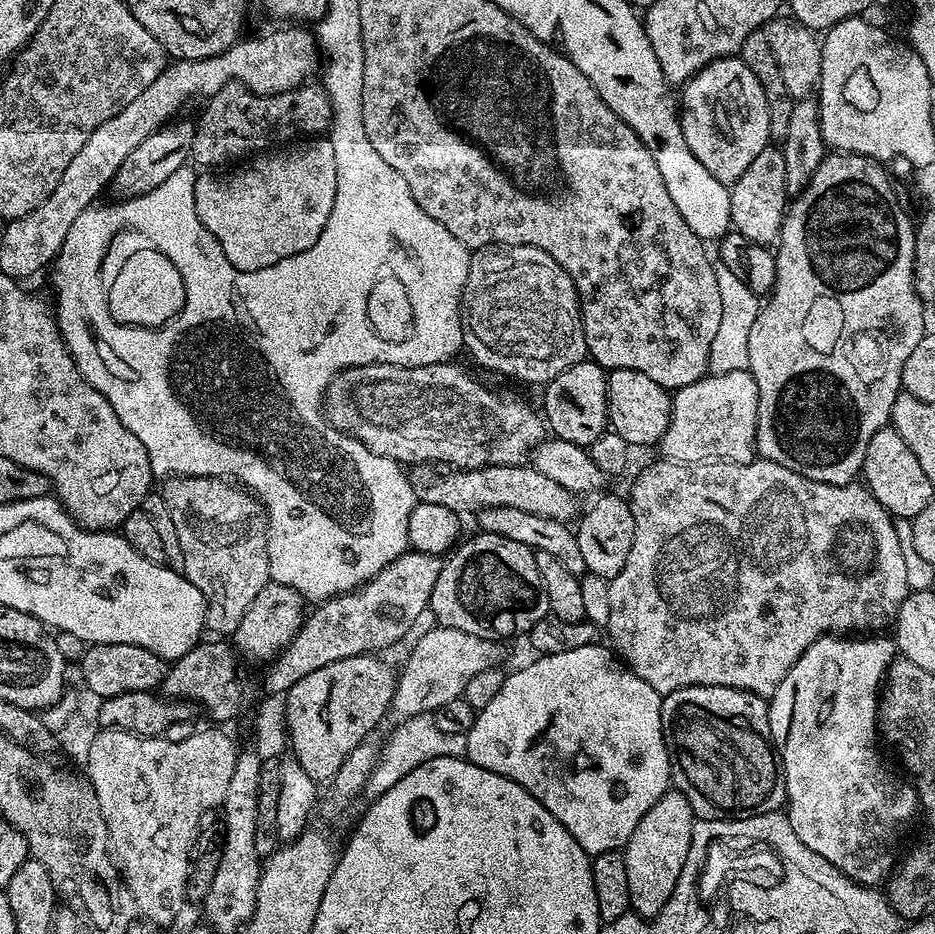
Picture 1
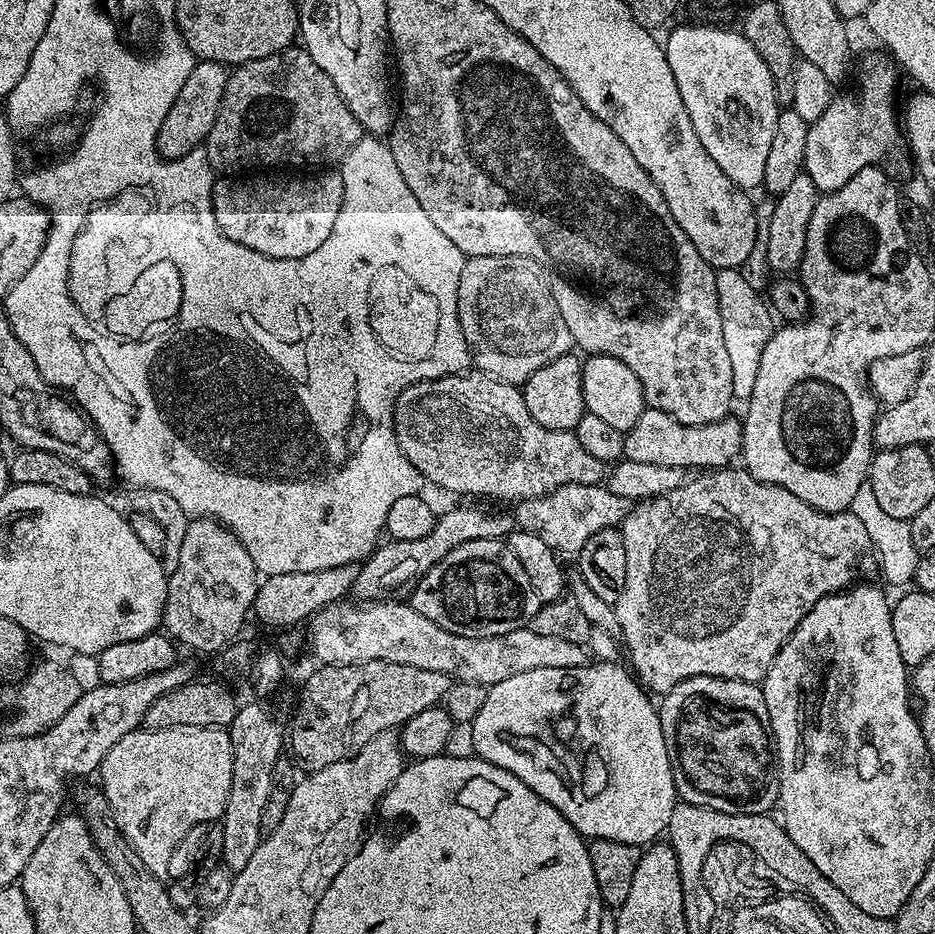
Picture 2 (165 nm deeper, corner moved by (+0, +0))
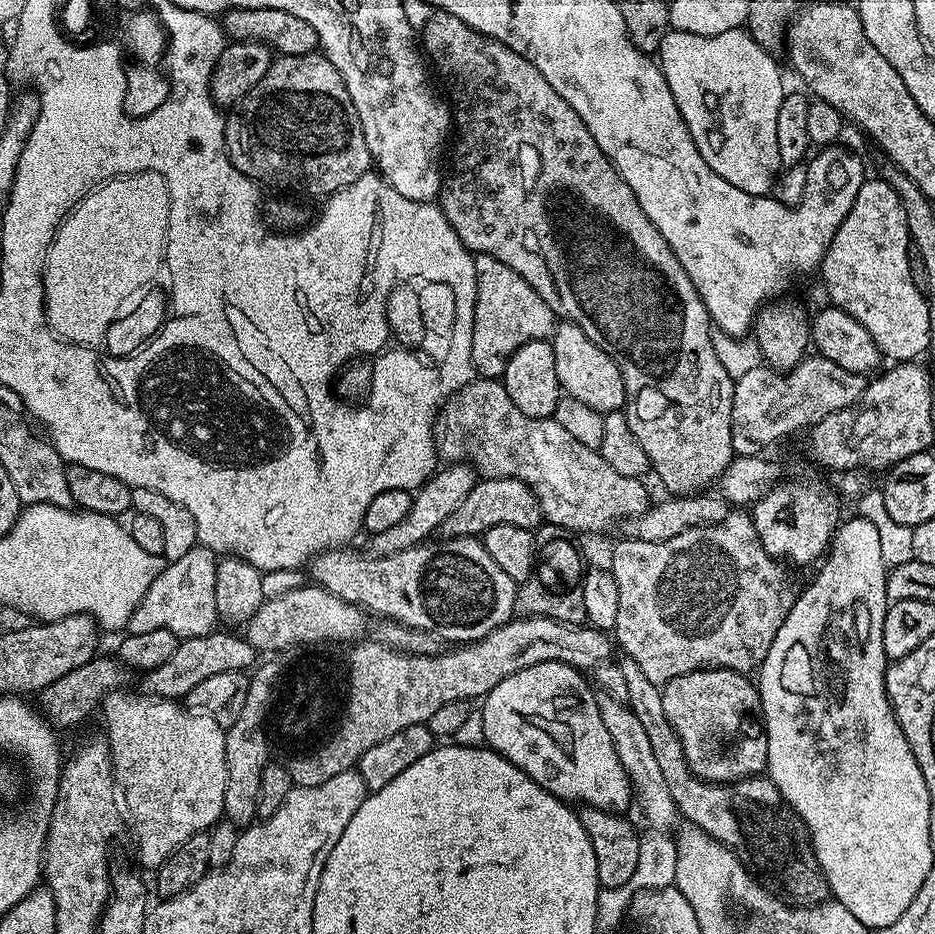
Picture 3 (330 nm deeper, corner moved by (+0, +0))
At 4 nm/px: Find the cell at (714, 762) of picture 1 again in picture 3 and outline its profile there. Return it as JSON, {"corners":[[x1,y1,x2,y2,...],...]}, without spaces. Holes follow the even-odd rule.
{"corners":[[699,668,697,672,682,674,674,678,662,688,662,710,666,710,666,718,670,718,670,724,678,734,682,742,682,748,686,754,686,760,691,770,700,780,706,780,709,784,732,784,736,780,744,780,748,776,761,775,768,767,768,739,764,729,764,718,760,715,760,689,752,684,743,672,731,672,728,668]]}

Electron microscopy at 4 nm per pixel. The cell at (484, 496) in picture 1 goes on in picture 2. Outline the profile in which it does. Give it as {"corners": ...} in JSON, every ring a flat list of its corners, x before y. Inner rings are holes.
{"corners":[[603,483,567,484,558,486,545,496,519,501,514,508,515,527,521,532,538,534,538,538,558,554,578,554,582,546,586,546,587,539,598,534,598,530,619,528,629,507,630,501,611,492]]}

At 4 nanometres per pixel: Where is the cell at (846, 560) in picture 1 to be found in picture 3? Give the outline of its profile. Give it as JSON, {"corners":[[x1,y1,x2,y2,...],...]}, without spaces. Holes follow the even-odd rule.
{"corners":[[729,511,728,517,718,521,717,524,691,528,674,538,666,538,666,542,642,542,631,538,624,538,621,541,621,544,613,550,612,564,610,563,614,582,618,582,618,622,614,629,614,640,624,656,634,658,634,662,638,662,638,670,642,670,642,674,646,674,650,682,663,686,682,674,697,672,699,668,728,668,731,672,745,674,755,673,759,669,766,654,770,654,770,646,774,643,774,637,778,635,782,622,786,622,786,614,792,609,797,593,792,592,792,584,784,573,785,565,762,546,758,530,747,511]]}

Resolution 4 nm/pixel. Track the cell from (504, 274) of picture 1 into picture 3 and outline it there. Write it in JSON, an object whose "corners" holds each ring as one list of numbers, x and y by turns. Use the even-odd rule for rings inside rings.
{"corners":[[477,255,476,261,476,301,474,302,474,330,472,331,472,366,481,377,500,378,506,370,506,362,526,342,546,340,551,337,558,317,552,313,550,306,542,302,538,290,522,278,522,274,514,274,510,266,498,262,498,258]]}

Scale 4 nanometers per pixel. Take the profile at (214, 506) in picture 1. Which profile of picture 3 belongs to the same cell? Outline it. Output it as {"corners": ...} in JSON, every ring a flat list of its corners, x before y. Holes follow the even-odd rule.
{"corners":[[197,546,182,558,165,563,158,578,150,582,146,598,138,604,138,610,130,618,127,634,146,634,149,630,170,630,180,640,189,640,217,631,221,619,215,606,214,588,218,582,217,553,209,548]]}

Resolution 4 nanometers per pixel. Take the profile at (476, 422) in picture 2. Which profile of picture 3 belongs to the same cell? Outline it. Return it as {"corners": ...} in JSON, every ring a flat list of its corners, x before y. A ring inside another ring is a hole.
{"corners":[[473,379,471,384,467,384,465,388,458,390,454,395,449,396,448,399,444,401,443,408,436,414,434,435,436,438,436,454,441,461,447,462,448,464,470,464,473,469,484,478,510,478,521,480,521,482,525,483,526,486,533,491,533,494,537,496,537,500,540,503,540,508,543,512,543,519,554,526,569,528,571,532,574,533,583,534,583,532,600,532,603,528,610,527,615,520,620,520,619,522,627,521,629,518,642,515,644,512,648,511,650,507,650,501,648,501,648,488,644,485,645,481,643,479,635,476,627,476,626,474,618,474,618,470,612,469,610,462,606,462,606,458,602,458,597,449,591,448,590,446,582,446,582,442,577,442,565,428,558,426,558,422,554,418,535,420,526,414,522,414,522,410,518,410,518,406,514,406,510,394,506,394,504,385,499,379]]}

